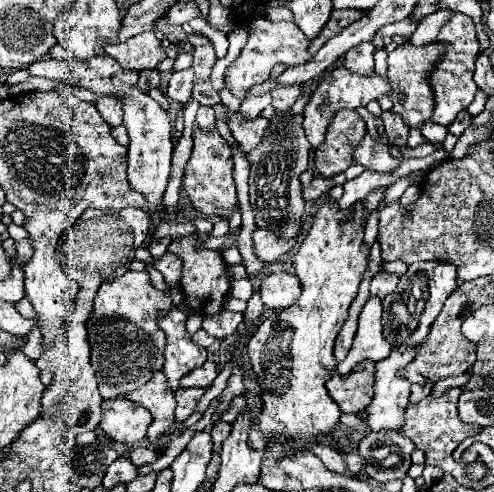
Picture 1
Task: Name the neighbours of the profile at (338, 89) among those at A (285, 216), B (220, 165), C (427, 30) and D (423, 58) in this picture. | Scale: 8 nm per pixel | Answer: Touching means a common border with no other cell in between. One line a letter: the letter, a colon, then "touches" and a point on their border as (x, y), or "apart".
A: touches (305, 133)
B: apart
C: apart
D: touches (390, 86)

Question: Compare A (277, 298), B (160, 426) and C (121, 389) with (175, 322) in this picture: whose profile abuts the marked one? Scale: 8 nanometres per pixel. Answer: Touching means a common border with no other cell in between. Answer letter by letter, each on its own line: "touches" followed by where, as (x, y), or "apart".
A: apart
B: touches (167, 382)
C: touches (165, 336)

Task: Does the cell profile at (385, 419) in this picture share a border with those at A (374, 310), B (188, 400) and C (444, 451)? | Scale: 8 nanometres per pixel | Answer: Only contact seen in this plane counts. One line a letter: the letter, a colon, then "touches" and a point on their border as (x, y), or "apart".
A: touches (385, 358)
B: apart
C: touches (404, 418)

